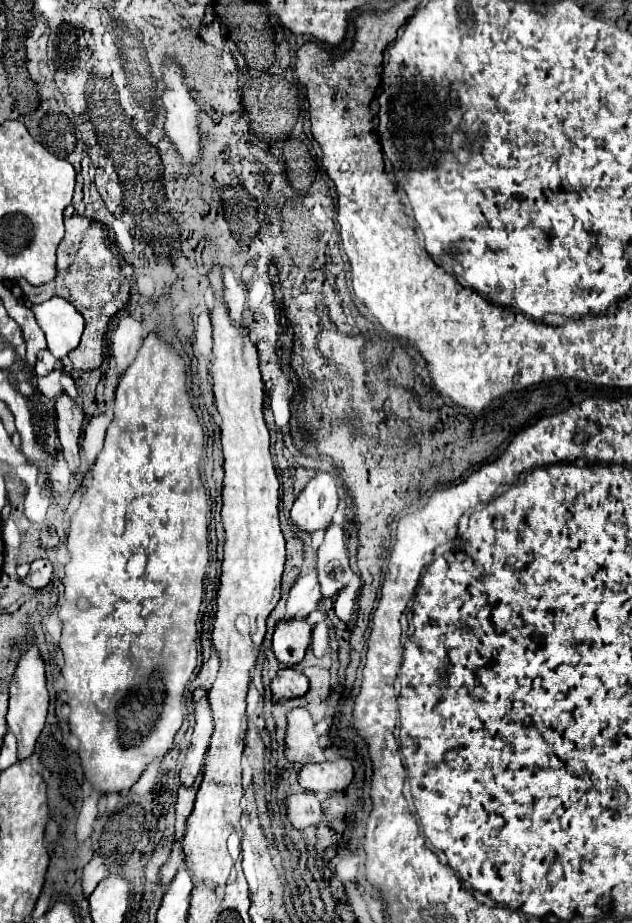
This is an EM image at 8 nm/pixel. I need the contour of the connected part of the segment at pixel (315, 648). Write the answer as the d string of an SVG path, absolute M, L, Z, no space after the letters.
M318 623L312 629L312 641L310 641L310 649L316 657L324 655L324 649L328 647L328 625L326 623Z

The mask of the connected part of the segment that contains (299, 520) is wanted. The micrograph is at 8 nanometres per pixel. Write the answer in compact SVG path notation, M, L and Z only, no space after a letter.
M318 473L310 479L306 489L296 497L290 509L290 521L300 529L314 533L332 523L338 507L336 481L330 473Z

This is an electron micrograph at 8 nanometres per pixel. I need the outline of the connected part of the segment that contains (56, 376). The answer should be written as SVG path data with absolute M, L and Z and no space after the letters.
M52 371L43 377L37 377L37 389L46 395L48 399L54 399L58 393L62 393L62 385L60 385L60 371Z

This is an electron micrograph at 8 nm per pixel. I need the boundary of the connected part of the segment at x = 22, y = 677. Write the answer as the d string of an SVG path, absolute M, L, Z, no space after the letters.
M30 643L28 651L22 655L18 669L16 669L16 677L10 685L10 707L8 707L8 729L10 733L14 733L16 741L18 741L18 761L24 761L26 757L30 757L34 753L34 743L40 735L40 731L44 729L44 721L46 721L46 713L48 713L48 689L46 689L46 675L44 675L44 663L38 655L38 649Z

